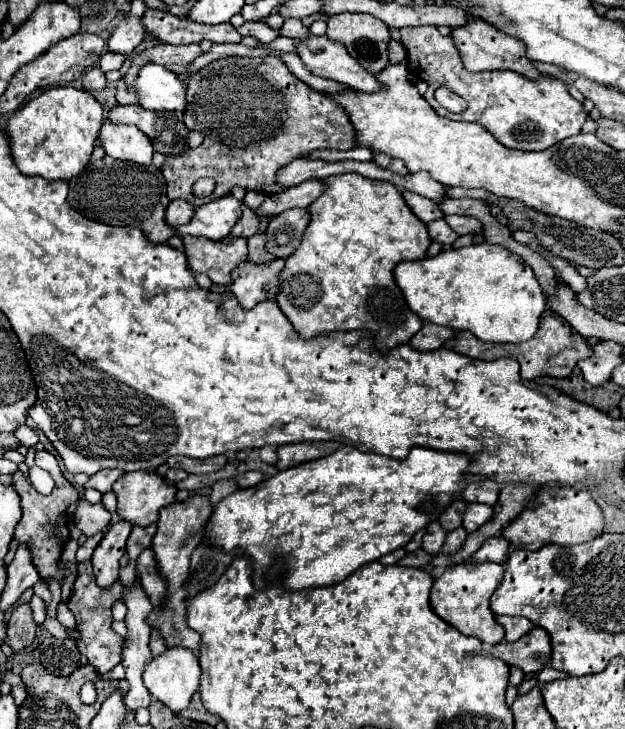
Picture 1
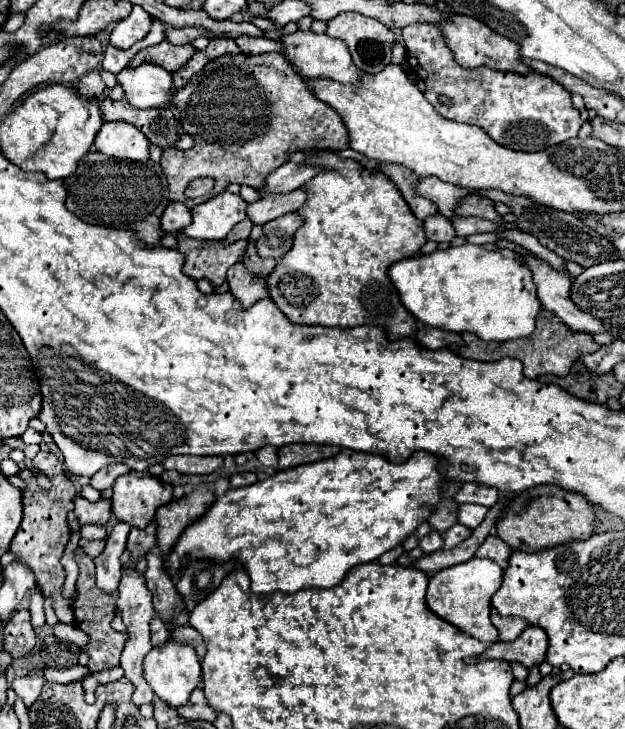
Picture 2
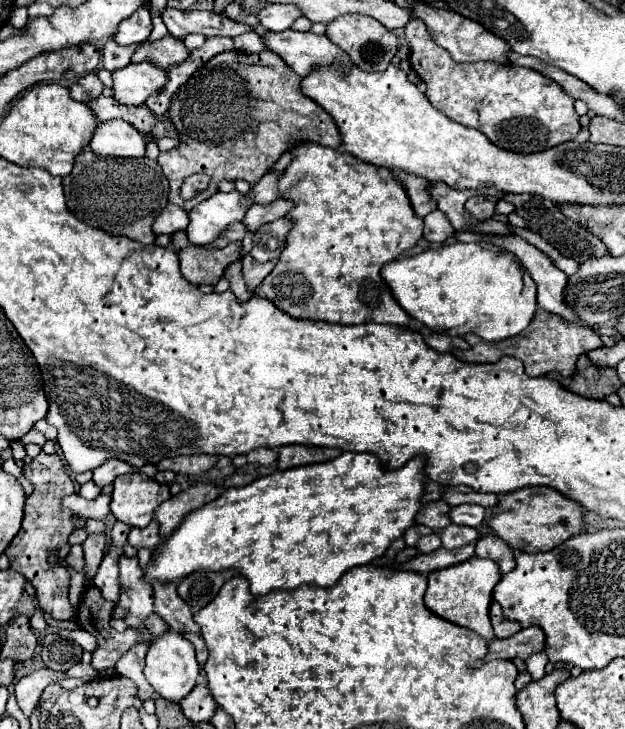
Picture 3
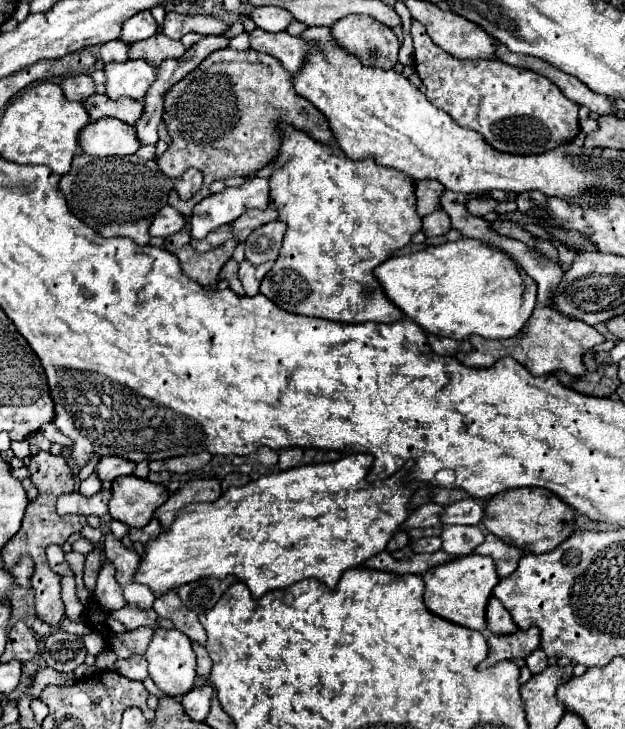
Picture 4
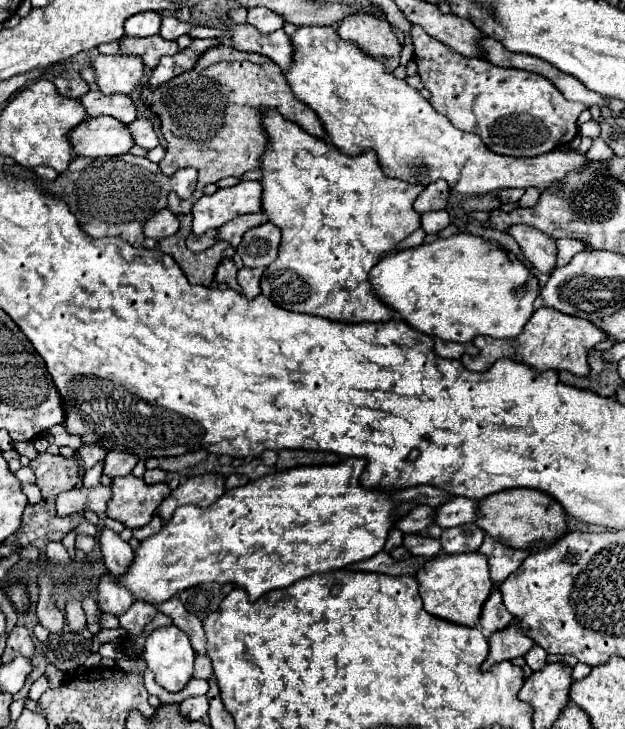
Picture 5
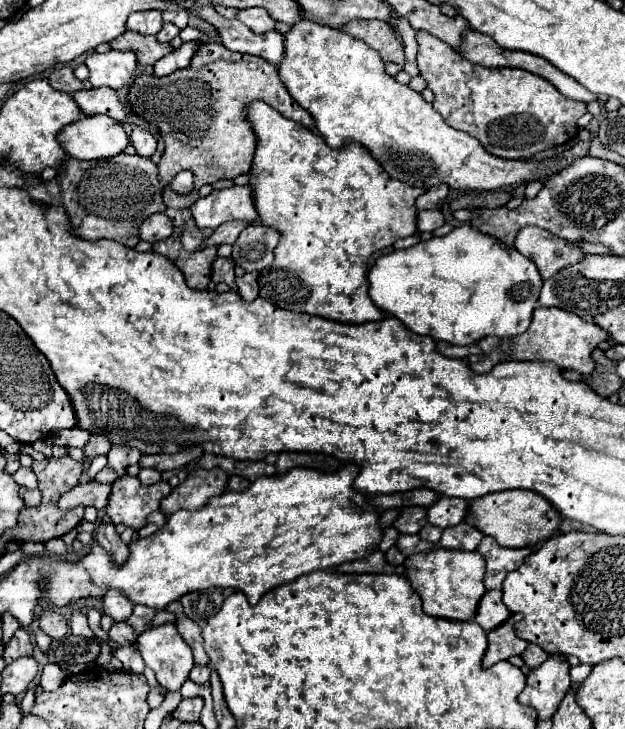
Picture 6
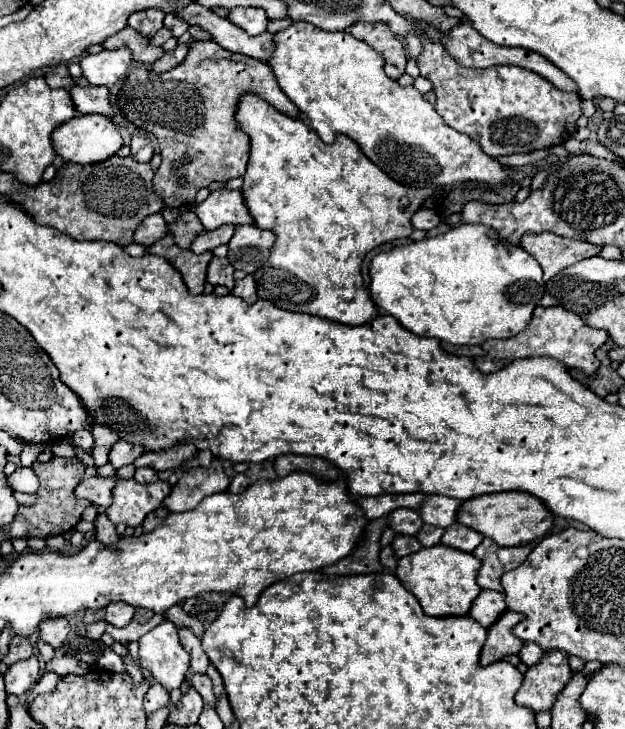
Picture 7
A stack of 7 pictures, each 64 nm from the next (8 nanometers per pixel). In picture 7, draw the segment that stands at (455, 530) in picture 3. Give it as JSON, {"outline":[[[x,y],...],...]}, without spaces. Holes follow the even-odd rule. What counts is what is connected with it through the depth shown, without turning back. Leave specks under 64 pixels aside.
{"outline":[[[458,522],[448,526],[444,536],[442,536],[444,546],[450,546],[450,548],[456,548],[456,550],[462,550],[462,552],[472,552],[480,542],[482,542],[482,536],[476,530],[466,528]]]}

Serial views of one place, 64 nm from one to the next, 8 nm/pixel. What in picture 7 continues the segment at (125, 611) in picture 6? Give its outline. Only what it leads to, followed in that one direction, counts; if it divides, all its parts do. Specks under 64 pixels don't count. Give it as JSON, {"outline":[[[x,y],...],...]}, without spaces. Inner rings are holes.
{"outline":[[[116,602],[116,604],[108,604],[106,608],[106,620],[114,626],[124,626],[132,620],[134,616],[134,610],[130,604],[124,604],[124,602]]]}

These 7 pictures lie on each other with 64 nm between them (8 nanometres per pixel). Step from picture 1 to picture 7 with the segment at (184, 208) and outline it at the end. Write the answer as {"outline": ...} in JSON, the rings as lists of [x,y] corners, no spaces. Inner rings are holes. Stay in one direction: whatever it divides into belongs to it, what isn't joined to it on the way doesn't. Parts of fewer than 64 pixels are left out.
{"outline":[[[152,214],[144,220],[144,224],[140,224],[140,228],[134,232],[134,242],[150,246],[156,240],[160,240],[164,234],[168,234],[168,224],[162,218],[162,214]]]}

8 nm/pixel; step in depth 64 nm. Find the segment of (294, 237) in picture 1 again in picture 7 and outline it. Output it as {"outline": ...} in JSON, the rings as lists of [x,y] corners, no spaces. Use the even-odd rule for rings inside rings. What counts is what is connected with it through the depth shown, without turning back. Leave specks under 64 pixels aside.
{"outline":[[[236,226],[236,234],[228,244],[228,260],[236,270],[252,274],[268,262],[274,242],[276,234],[270,230],[262,230],[256,226]]]}

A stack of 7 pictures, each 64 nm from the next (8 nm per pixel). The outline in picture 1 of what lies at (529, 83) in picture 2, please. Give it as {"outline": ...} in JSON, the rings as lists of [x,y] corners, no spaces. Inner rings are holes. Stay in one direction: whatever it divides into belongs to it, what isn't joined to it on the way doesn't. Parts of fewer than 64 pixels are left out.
{"outline":[[[436,26],[402,28],[400,38],[406,46],[410,72],[414,72],[428,84],[424,98],[436,110],[436,114],[452,120],[476,122],[490,130],[496,136],[496,140],[508,148],[546,150],[562,142],[564,138],[578,134],[584,122],[588,120],[588,112],[584,110],[582,102],[570,96],[566,86],[556,78],[542,76],[542,80],[528,80],[518,72],[508,70],[472,74],[464,68],[454,40],[450,36],[442,36]],[[440,86],[446,86],[458,96],[462,96],[468,102],[468,108],[462,114],[446,112],[446,108],[442,108],[434,100],[434,90]]]}

